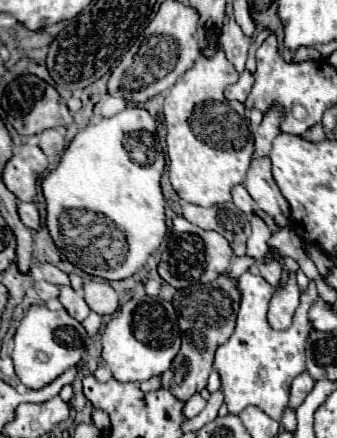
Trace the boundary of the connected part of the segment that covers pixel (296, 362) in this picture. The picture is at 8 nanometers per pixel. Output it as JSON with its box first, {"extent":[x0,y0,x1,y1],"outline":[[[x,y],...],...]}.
{"extent":[215,273,317,421],"outline":[[[243,273],[237,279],[241,289],[241,307],[237,315],[237,327],[227,343],[217,349],[215,369],[221,375],[221,389],[225,391],[225,403],[229,413],[239,415],[245,407],[255,405],[261,411],[269,413],[275,421],[281,421],[283,411],[289,403],[291,381],[305,371],[305,341],[309,335],[309,307],[317,299],[315,281],[309,281],[309,287],[301,293],[299,311],[293,315],[293,323],[289,329],[277,331],[267,321],[269,301],[273,297],[275,287],[267,283],[261,275]]]}

